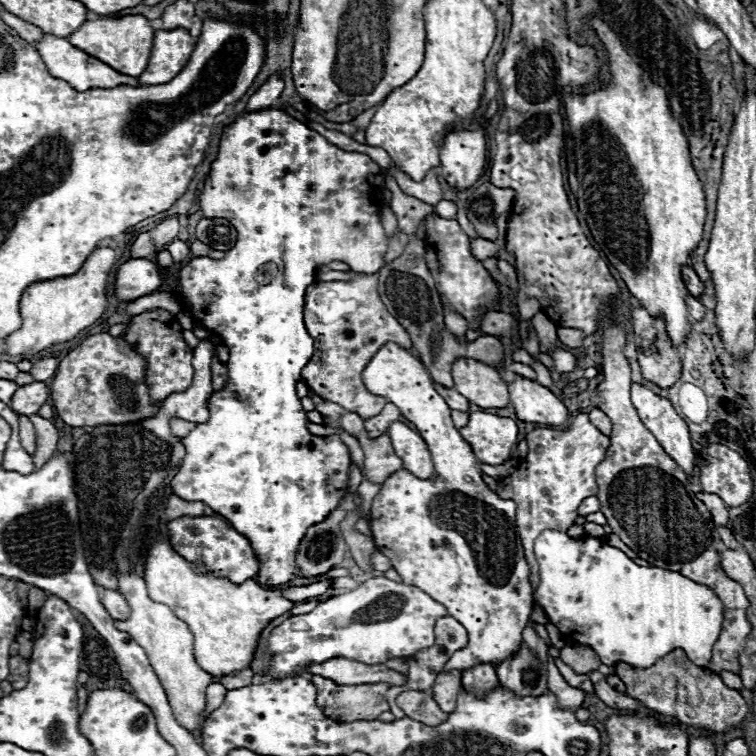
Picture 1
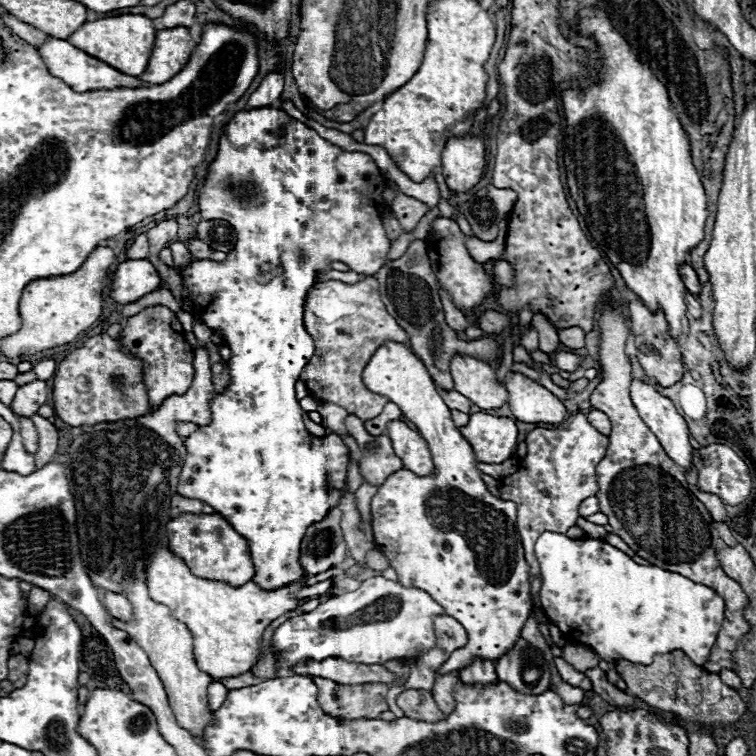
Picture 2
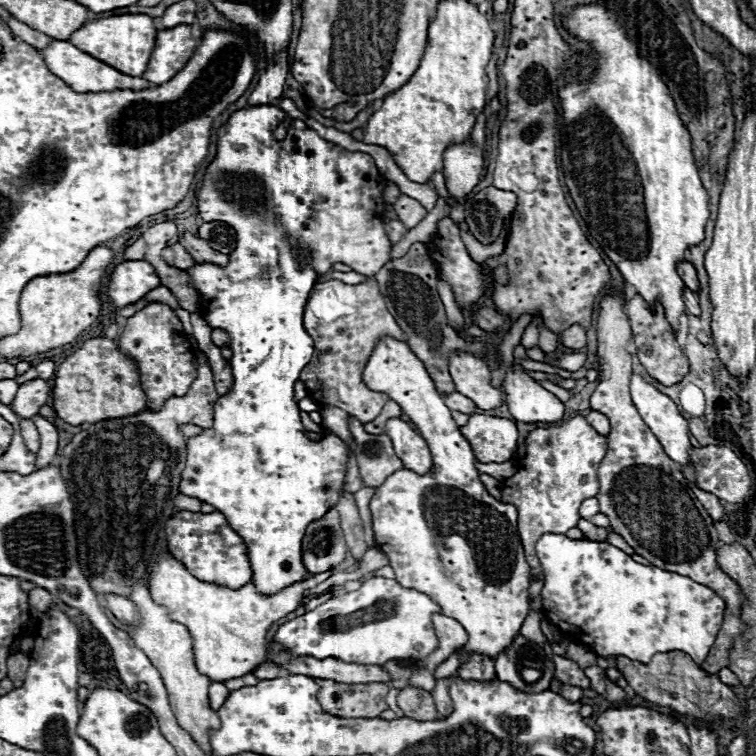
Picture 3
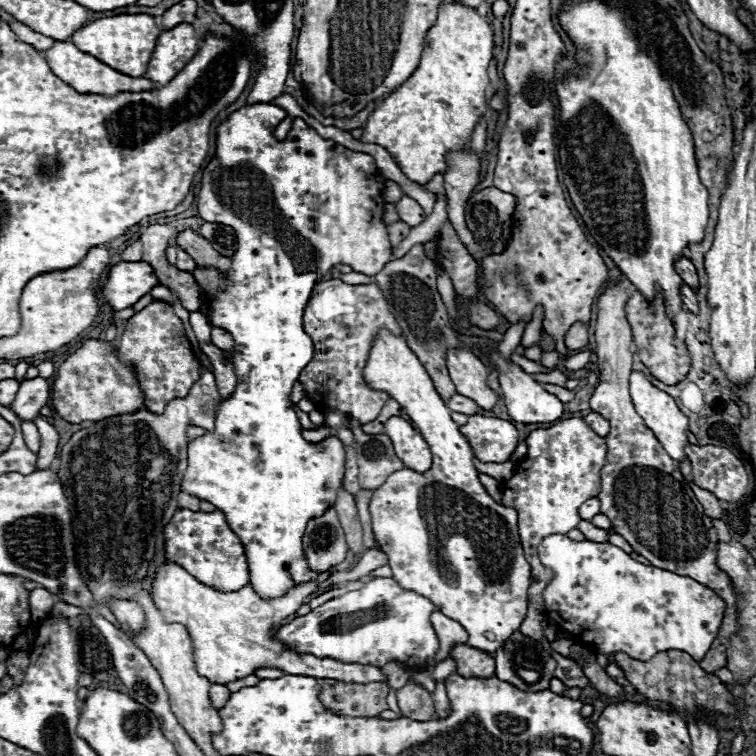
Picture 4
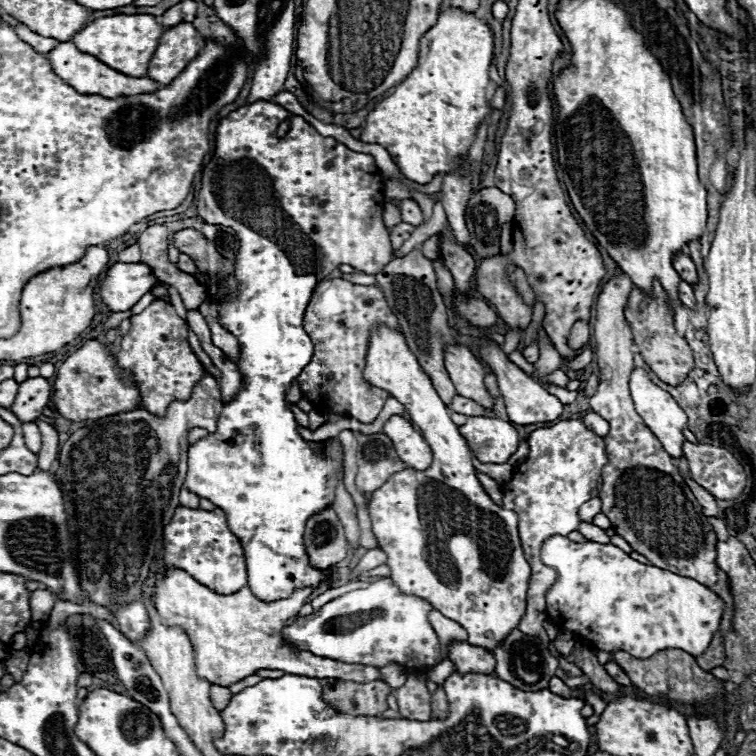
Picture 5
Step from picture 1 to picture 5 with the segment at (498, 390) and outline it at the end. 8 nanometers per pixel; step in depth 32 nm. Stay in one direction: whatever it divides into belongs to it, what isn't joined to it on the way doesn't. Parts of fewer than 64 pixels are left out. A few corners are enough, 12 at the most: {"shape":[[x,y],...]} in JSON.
{"shape":[[448,344],[444,364],[460,396],[492,406],[484,366],[466,346]]}

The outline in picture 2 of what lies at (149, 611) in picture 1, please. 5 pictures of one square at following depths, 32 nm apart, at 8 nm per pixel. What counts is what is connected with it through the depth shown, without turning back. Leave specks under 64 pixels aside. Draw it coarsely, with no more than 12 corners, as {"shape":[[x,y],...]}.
{"shape":[[124,582],[134,620],[112,618],[148,654],[178,724],[204,746],[212,682],[194,662],[190,630]]}

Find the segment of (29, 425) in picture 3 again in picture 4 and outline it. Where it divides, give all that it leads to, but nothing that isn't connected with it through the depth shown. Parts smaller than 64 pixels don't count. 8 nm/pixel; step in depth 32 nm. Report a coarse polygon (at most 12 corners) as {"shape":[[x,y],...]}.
{"shape":[[22,422],[26,446],[40,450],[40,434],[34,422]]}

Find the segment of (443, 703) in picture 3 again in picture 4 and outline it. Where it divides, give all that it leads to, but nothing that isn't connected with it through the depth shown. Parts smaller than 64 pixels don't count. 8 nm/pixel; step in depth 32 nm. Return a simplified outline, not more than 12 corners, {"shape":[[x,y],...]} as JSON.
{"shape":[[444,682],[436,684],[432,692],[434,710],[438,718],[450,714],[450,700]]}

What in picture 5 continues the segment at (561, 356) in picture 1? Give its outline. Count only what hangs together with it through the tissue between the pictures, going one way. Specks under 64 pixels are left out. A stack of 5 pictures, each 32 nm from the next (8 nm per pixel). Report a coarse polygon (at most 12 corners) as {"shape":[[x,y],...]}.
{"shape":[[582,350],[566,364],[574,370],[584,368],[592,360],[592,350]]}

